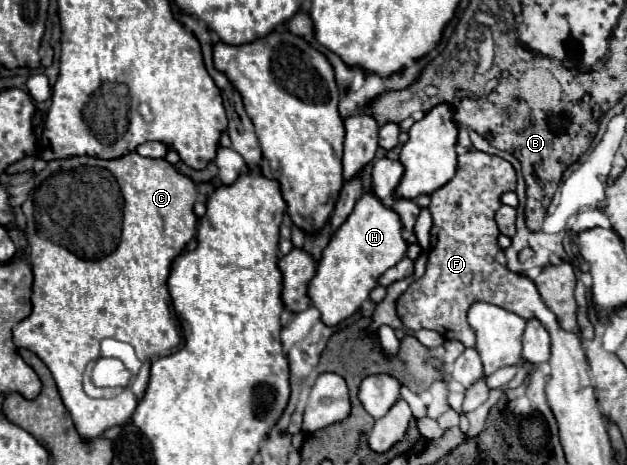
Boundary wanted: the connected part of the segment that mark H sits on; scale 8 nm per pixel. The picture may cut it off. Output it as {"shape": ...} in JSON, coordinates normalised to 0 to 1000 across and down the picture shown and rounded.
{"shape":[[[595,409],[569,430],[557,469],[528,508],[512,546],[506,589],[493,606],[496,654],[512,671],[512,688],[522,692],[522,701],[534,701],[573,667],[589,641],[589,628],[601,615],[604,594],[646,555],[649,516],[640,499],[643,482],[636,460],[614,447]]]}

